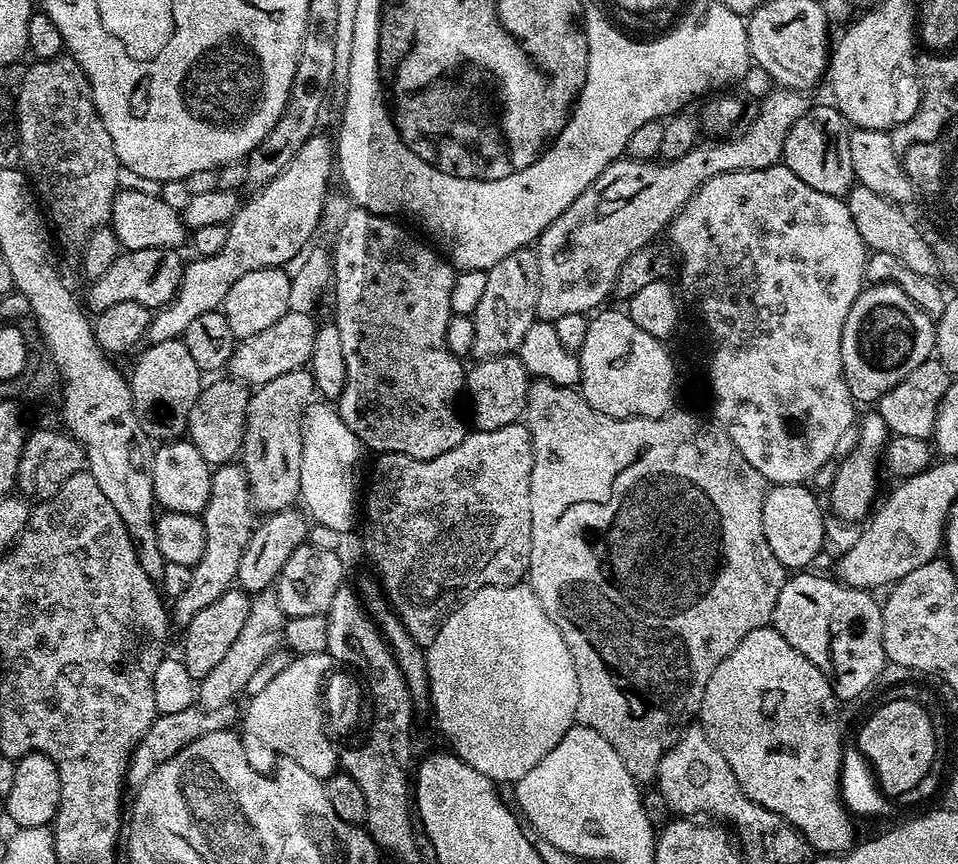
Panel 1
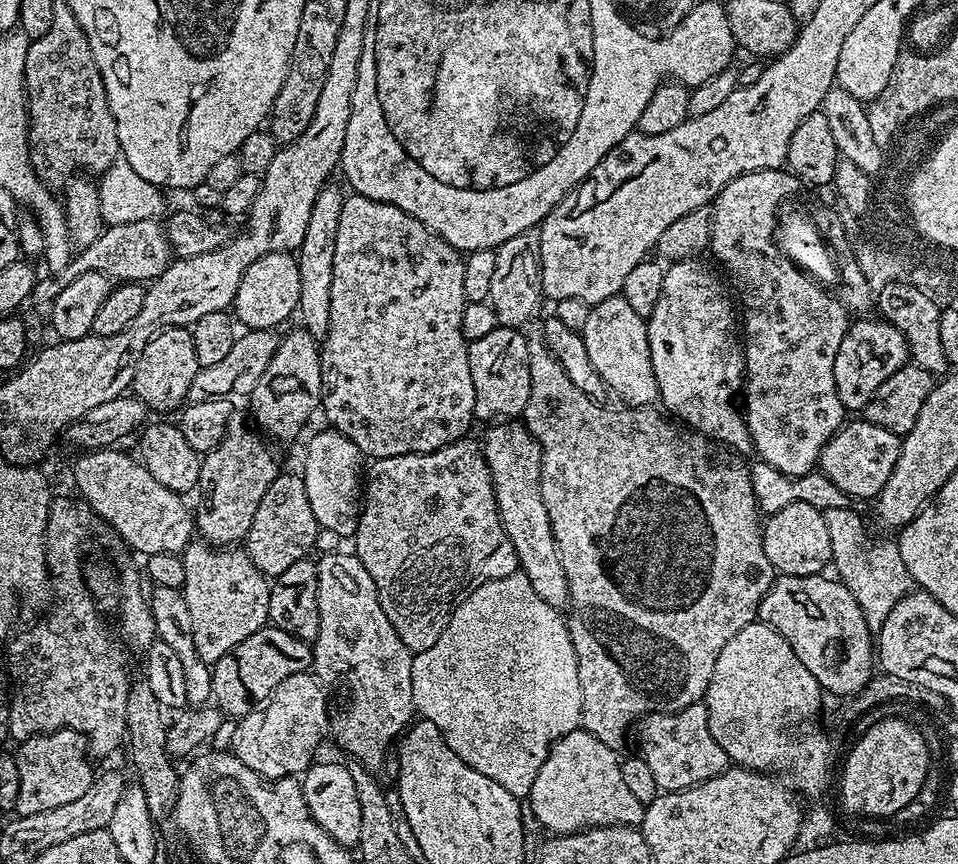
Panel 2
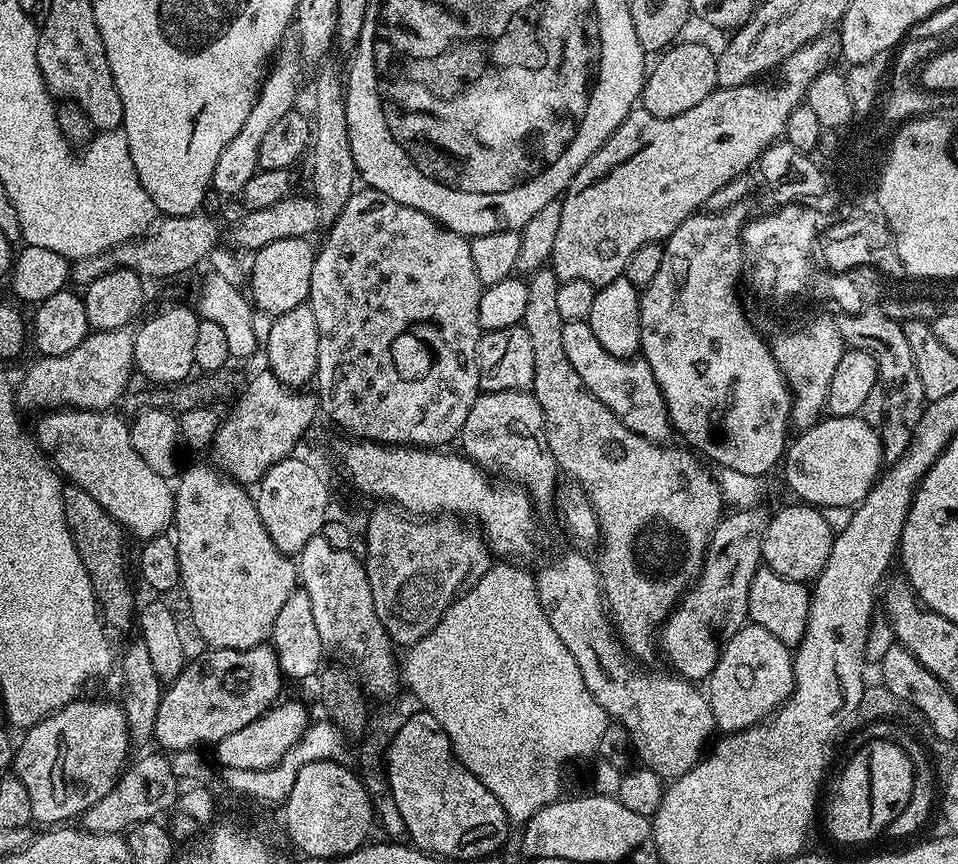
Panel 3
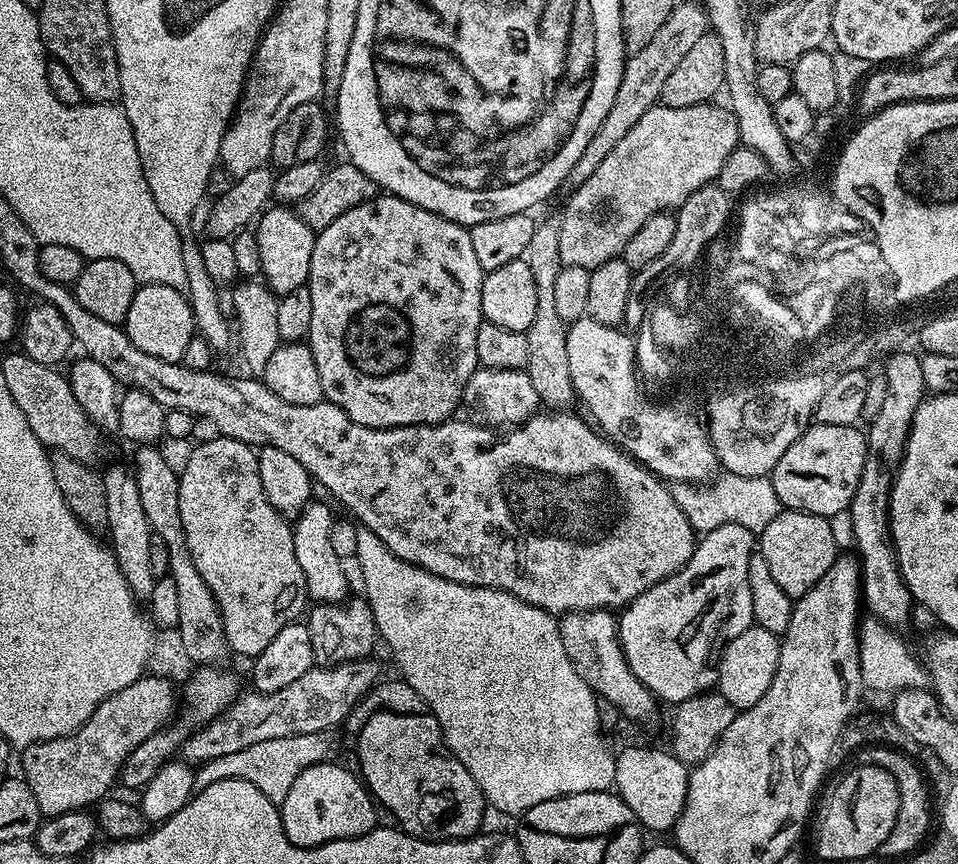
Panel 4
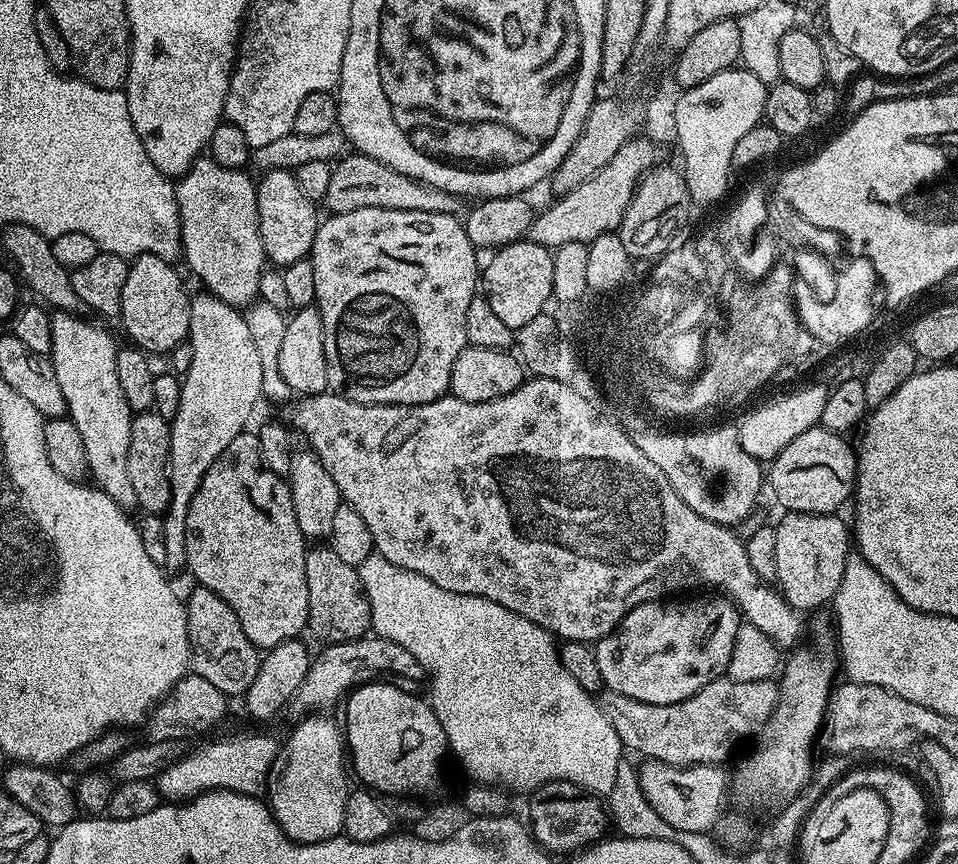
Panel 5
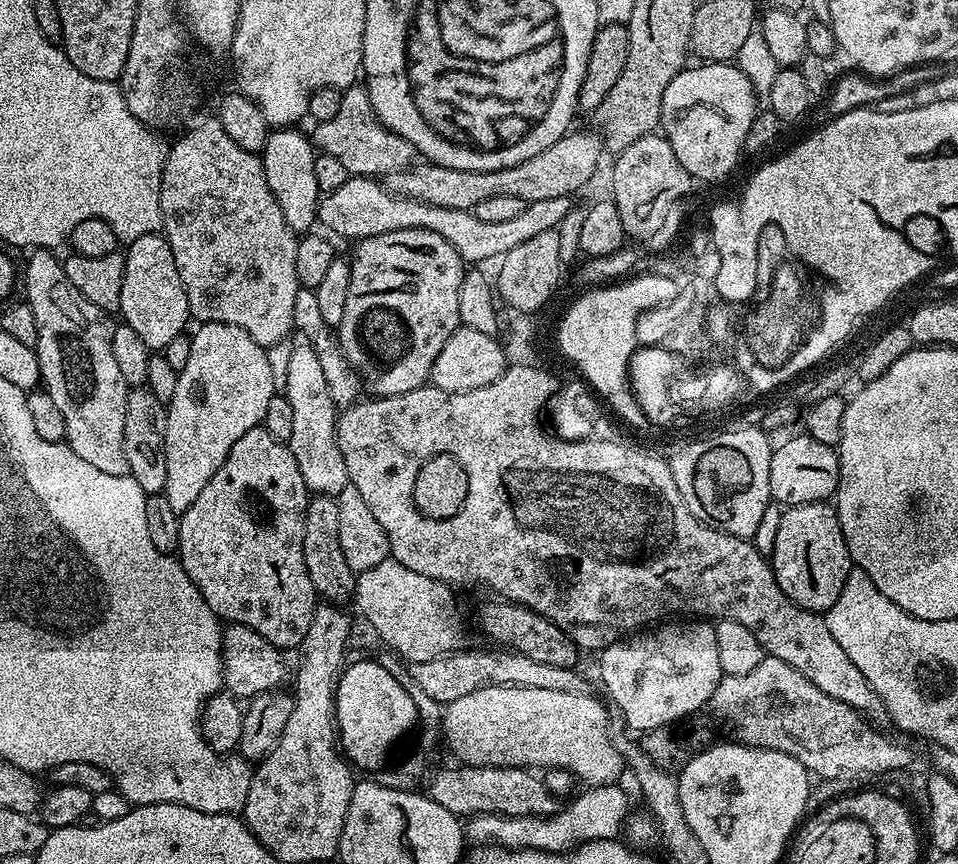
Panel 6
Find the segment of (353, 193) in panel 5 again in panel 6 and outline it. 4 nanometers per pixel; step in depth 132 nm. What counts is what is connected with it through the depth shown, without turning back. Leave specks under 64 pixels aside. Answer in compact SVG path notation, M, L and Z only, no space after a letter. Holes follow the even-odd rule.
M569 131L567 136L558 138L554 146L546 146L542 154L518 162L518 166L506 166L502 170L454 170L441 164L420 162L411 168L389 172L383 177L383 187L396 196L405 196L430 206L442 206L446 210L472 211L478 202L500 196L522 198L525 204L542 202L546 198L571 197L572 192L584 188L592 180L600 164L602 140L595 131Z

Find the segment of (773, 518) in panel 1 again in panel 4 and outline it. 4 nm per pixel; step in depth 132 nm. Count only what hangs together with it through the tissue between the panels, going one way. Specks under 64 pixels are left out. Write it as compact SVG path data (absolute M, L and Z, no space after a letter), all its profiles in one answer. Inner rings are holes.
M782 510L758 533L758 555L764 559L766 566L770 566L774 582L778 582L788 596L799 598L830 570L830 566L838 559L838 549L834 534L830 534L827 518L809 512Z

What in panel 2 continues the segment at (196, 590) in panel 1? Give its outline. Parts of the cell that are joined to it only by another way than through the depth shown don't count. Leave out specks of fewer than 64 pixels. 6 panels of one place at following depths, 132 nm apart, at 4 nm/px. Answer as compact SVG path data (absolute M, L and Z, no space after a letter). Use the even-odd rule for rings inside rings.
M233 418L222 442L218 442L214 450L203 453L200 462L200 501L196 508L194 504L194 528L213 546L236 546L247 537L250 522L254 522L254 513L258 511L258 502L262 502L266 490L270 490L270 482L274 482L274 478L282 471L281 465L276 465L276 456L271 448L273 445L251 423L248 424L243 424L240 418Z

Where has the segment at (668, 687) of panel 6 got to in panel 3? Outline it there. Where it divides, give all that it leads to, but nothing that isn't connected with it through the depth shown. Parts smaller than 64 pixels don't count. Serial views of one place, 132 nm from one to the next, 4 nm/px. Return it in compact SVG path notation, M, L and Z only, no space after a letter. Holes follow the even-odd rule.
M760 506L741 507L732 510L721 519L720 523L708 539L708 549L704 552L704 562L700 565L700 575L688 591L680 598L675 609L668 613L668 619L664 621L658 632L658 648L668 659L668 664L675 675L693 682L707 681L711 676L714 666L720 657L720 650L738 630L743 628L748 620L748 595L750 594L750 582L757 568L761 567L760 542L762 533L766 530L770 519L769 513L765 513Z

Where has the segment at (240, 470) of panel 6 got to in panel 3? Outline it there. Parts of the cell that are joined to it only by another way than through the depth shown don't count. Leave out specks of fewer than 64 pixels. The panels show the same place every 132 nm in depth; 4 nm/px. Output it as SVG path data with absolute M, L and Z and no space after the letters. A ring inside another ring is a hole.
M205 462L205 464L192 464L183 472L184 469L179 473L178 479L174 484L176 505L174 506L172 522L174 525L176 549L178 550L178 558L174 563L180 569L182 593L184 592L185 598L188 599L188 612L192 615L192 624L196 627L197 634L205 640L205 645L208 648L246 650L247 648L253 648L254 646L265 643L271 637L272 627L278 618L278 613L282 611L282 606L286 603L286 598L290 598L290 594L297 591L297 561L289 553L278 550L278 546L274 546L274 542L270 542L270 534L266 534L266 526L262 526L262 518L258 518L255 499L249 493L248 496L244 493L247 492L245 485L236 483L232 477L224 475L219 468L208 462Z

